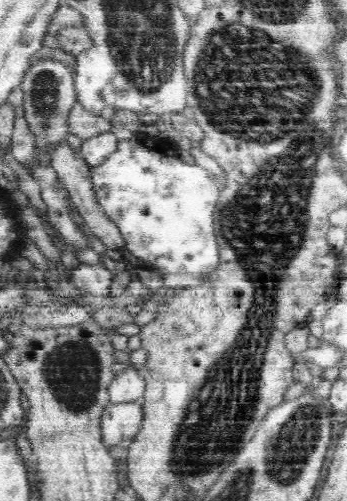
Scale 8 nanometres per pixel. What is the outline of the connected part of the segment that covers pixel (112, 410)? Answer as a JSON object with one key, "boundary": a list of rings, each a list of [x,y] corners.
{"boundary":[[[142,400],[131,401],[131,403],[109,403],[105,407],[102,418],[100,419],[100,428],[103,443],[110,445],[117,445],[125,439],[129,442],[131,441],[137,433],[139,433],[141,424],[143,421],[143,408]]]}

